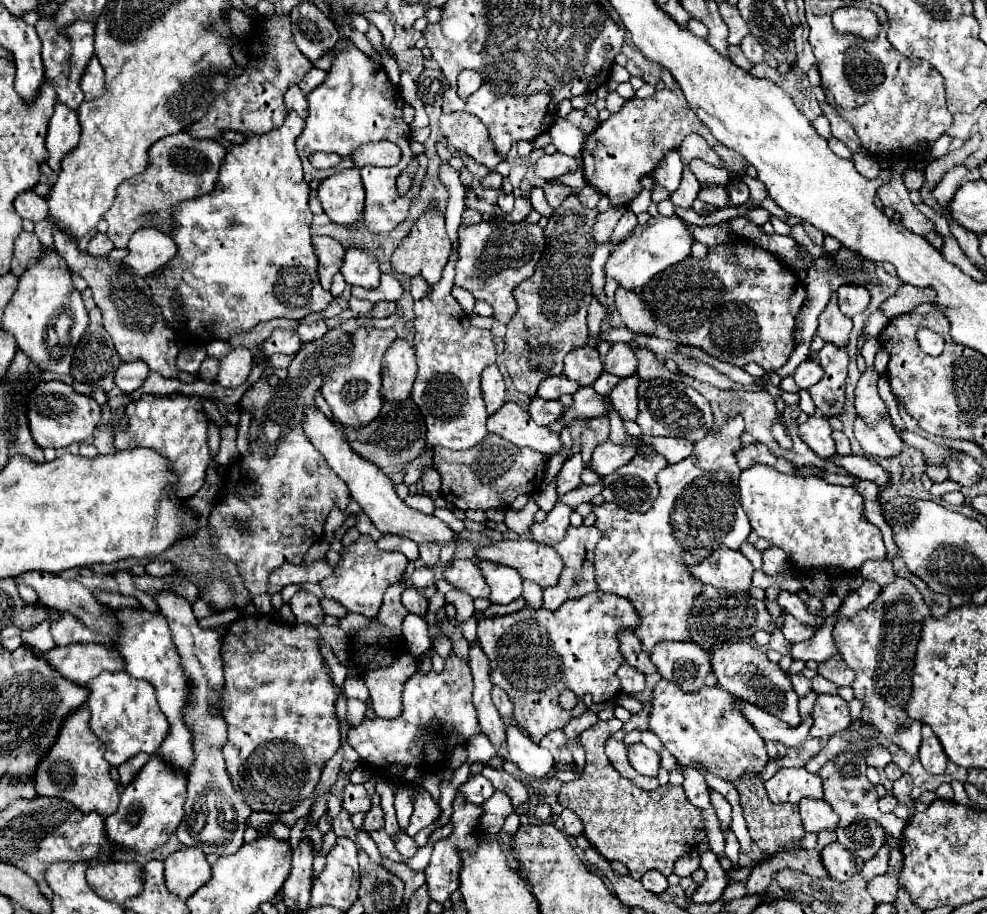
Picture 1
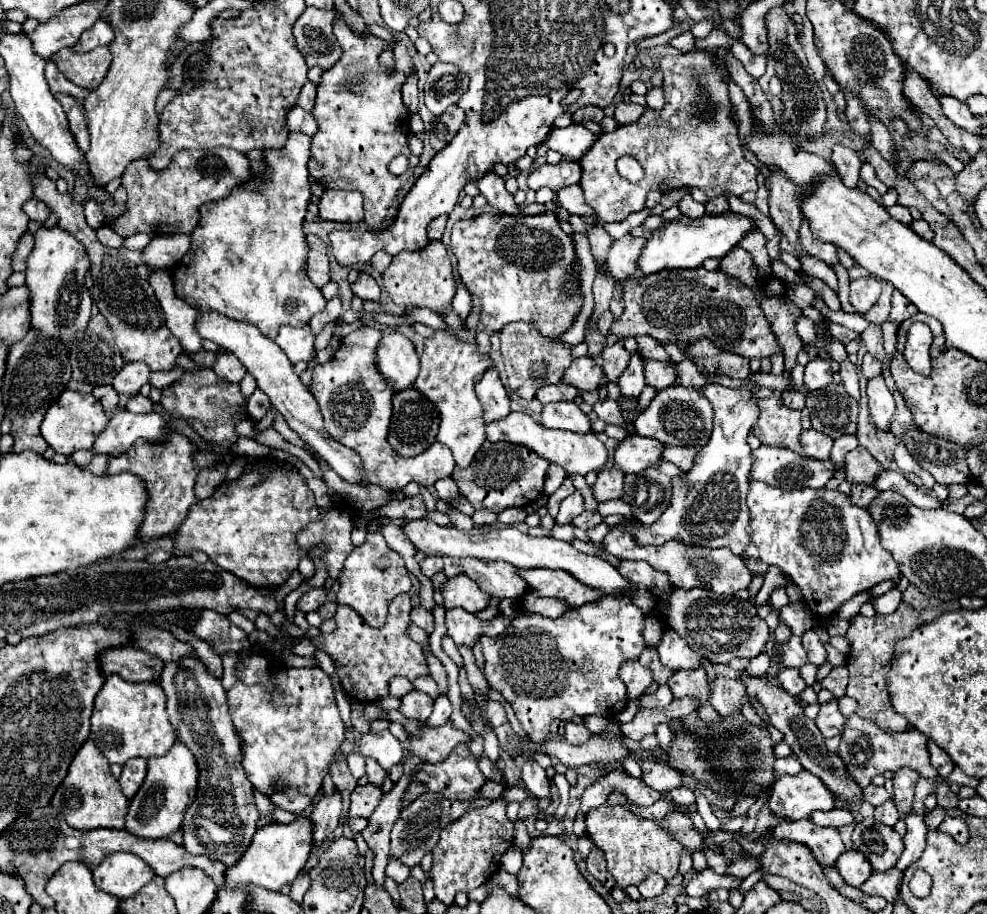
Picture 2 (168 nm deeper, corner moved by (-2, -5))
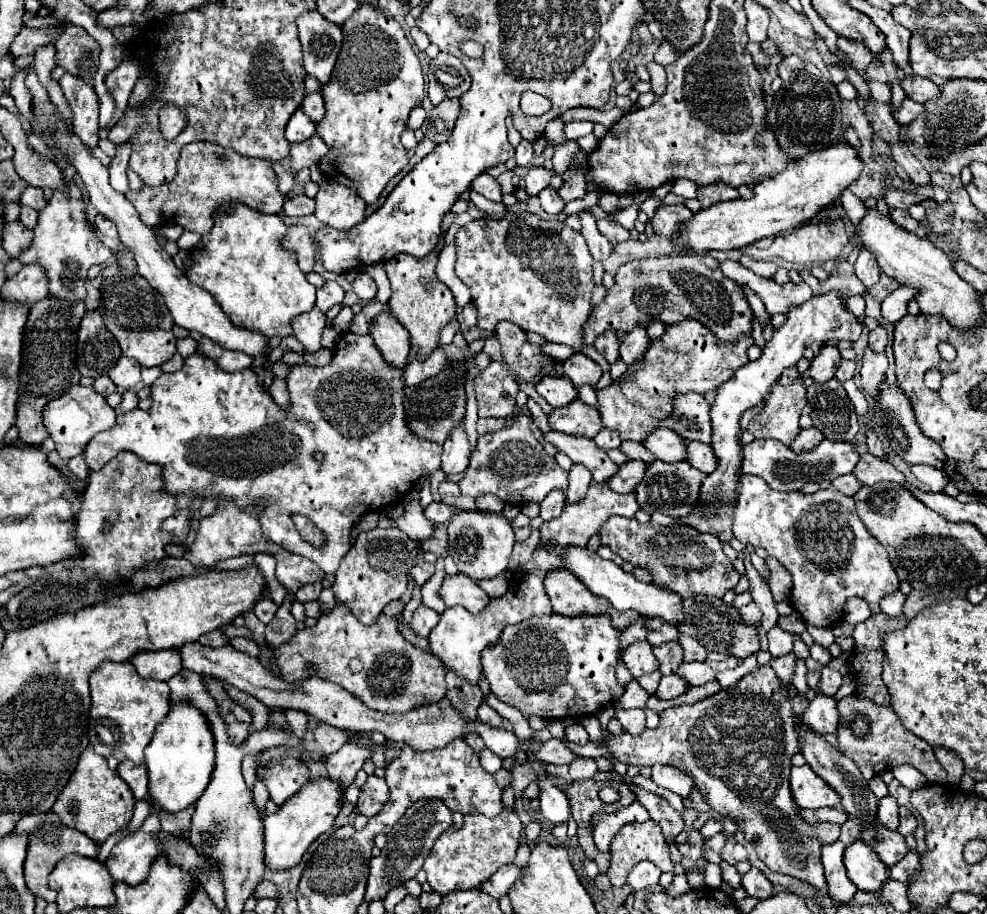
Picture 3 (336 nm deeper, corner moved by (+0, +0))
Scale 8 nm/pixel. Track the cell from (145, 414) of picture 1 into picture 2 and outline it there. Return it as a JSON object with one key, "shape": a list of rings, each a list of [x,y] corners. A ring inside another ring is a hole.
{"shape":[[[171,432],[167,442],[149,444],[145,440],[137,440],[131,452],[121,454],[117,458],[109,458],[107,472],[105,472],[107,476],[131,472],[145,482],[149,496],[145,504],[145,518],[143,518],[143,524],[139,526],[141,542],[147,544],[153,538],[163,538],[175,532],[181,526],[181,522],[187,518],[189,508],[197,502],[193,486],[195,486],[195,478],[199,472],[193,466],[193,454],[195,454],[195,446],[191,444],[191,440],[185,438],[183,434]]]}

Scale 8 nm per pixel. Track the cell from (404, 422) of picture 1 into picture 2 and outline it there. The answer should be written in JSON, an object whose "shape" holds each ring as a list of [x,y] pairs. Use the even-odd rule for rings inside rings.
{"shape":[[[413,386],[397,392],[393,398],[393,418],[389,442],[401,456],[423,452],[435,442],[439,430],[439,412],[435,404],[423,398]]]}

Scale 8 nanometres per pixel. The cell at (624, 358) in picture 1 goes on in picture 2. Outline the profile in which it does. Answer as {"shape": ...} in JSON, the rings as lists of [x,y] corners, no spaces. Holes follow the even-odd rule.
{"shape":[[[621,340],[605,346],[605,350],[601,352],[601,366],[605,370],[607,380],[617,380],[621,376],[621,372],[627,368],[629,356],[631,354],[623,348]]]}

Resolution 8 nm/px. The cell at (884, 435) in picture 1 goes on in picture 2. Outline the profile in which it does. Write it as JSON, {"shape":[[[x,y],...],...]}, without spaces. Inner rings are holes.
{"shape":[[[875,376],[867,382],[867,396],[869,396],[871,420],[877,424],[877,428],[887,430],[895,412],[895,400],[893,394],[887,390],[883,376]]]}

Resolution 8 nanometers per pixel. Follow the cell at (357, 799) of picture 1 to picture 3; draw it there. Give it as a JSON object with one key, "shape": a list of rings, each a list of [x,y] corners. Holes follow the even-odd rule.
{"shape":[[[369,775],[367,783],[361,789],[355,811],[363,813],[367,817],[373,817],[373,815],[377,815],[381,811],[381,807],[383,807],[383,803],[387,799],[389,799],[389,789],[387,789],[385,779],[381,779],[377,775]]]}

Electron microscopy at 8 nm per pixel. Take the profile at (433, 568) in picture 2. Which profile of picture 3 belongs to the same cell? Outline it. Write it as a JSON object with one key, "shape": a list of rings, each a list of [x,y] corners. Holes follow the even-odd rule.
{"shape":[[[421,563],[421,565],[415,565],[409,573],[411,573],[411,577],[415,579],[415,583],[423,585],[423,583],[435,573],[435,563]]]}

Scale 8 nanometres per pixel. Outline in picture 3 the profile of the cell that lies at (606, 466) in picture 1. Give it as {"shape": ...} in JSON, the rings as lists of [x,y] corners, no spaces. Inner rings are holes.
{"shape":[[[655,429],[643,441],[643,447],[665,463],[677,463],[685,459],[685,439],[677,437],[671,429]]]}

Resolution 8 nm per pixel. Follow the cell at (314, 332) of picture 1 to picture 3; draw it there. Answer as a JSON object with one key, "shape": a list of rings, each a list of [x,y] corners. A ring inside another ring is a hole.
{"shape":[[[327,281],[321,289],[317,289],[317,303],[315,307],[321,313],[327,313],[333,305],[343,303],[343,289],[335,281]]]}

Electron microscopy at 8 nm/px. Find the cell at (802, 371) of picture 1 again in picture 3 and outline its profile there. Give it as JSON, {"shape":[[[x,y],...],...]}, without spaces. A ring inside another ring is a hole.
{"shape":[[[825,345],[817,355],[815,359],[811,361],[811,367],[809,367],[809,373],[811,377],[817,381],[817,383],[825,383],[829,381],[837,367],[839,367],[839,361],[841,361],[841,355],[839,355],[839,349],[835,345]]]}

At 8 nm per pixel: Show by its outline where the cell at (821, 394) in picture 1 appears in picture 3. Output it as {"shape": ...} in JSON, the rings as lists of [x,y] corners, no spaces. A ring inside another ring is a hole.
{"shape":[[[833,377],[827,383],[813,383],[807,389],[813,425],[829,441],[853,441],[859,421],[843,385]]]}

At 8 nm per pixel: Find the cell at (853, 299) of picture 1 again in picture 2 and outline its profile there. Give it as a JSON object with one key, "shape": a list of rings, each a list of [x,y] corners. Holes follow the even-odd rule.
{"shape":[[[867,276],[867,278],[859,278],[851,282],[849,300],[857,312],[865,314],[877,302],[879,294],[881,294],[881,284],[875,278]]]}

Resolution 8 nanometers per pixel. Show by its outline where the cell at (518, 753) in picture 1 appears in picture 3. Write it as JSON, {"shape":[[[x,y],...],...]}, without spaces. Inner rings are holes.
{"shape":[[[545,773],[537,775],[541,813],[551,823],[565,823],[569,819],[569,801],[561,789],[557,789]]]}

